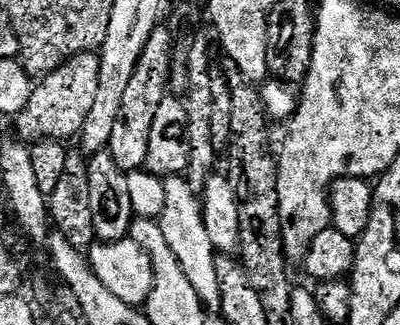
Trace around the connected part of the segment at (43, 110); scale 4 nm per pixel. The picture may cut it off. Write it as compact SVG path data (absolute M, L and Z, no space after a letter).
M87 51L71 57L61 68L40 79L33 87L26 108L16 115L16 137L28 144L41 140L62 142L82 133L85 119L93 108L100 83L100 60L96 53Z

